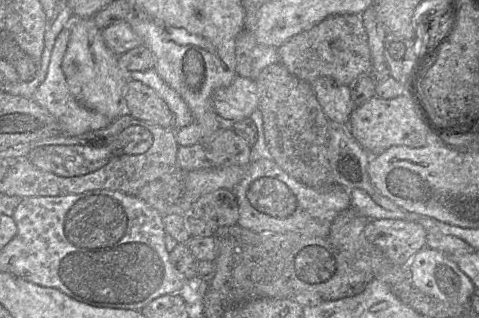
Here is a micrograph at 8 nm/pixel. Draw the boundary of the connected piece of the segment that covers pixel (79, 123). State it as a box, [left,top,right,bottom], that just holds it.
[32,28,112,136]

